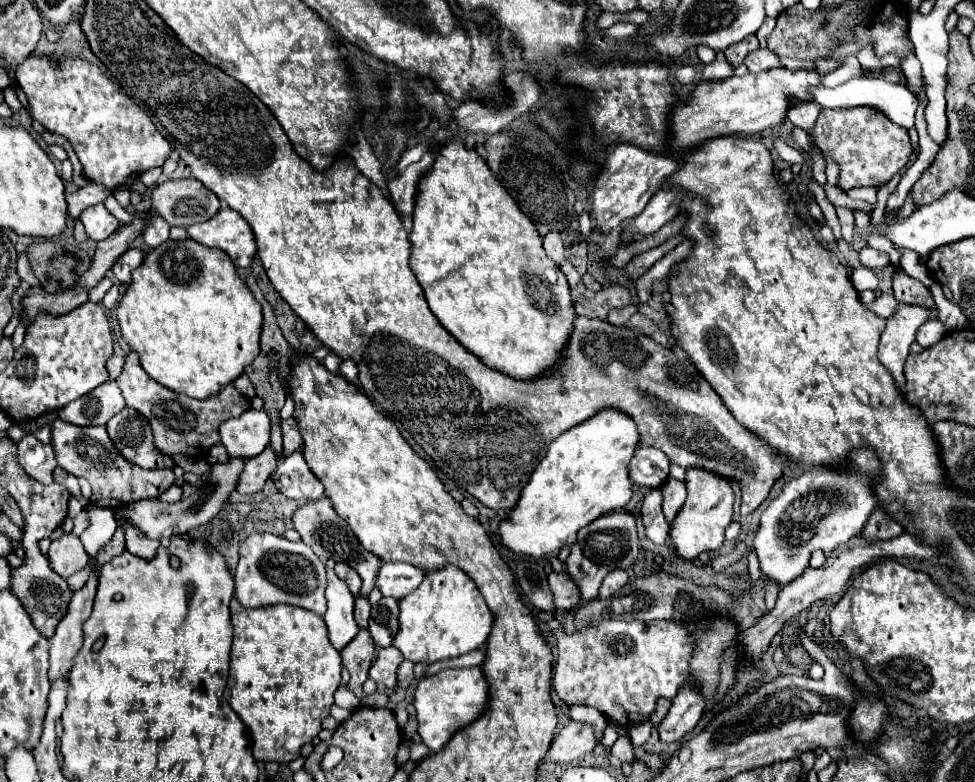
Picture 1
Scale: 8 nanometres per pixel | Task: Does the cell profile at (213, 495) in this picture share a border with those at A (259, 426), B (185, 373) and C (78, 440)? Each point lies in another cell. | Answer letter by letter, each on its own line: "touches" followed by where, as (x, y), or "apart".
A: touches (238, 457)
B: apart
C: touches (135, 501)

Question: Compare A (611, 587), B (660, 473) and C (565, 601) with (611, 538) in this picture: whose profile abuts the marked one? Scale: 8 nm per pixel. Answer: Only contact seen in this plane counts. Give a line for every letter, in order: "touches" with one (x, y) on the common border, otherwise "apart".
A: touches (606, 575)
B: apart
C: touches (574, 582)

